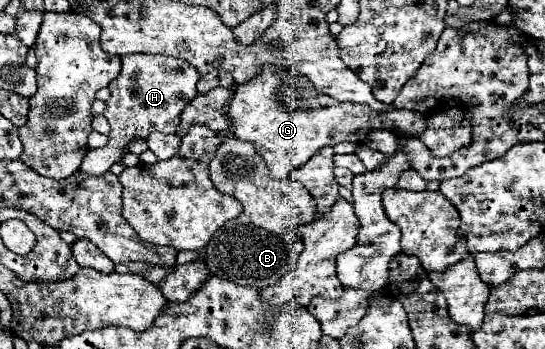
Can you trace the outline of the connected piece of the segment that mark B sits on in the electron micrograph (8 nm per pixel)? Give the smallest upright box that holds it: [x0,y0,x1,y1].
[205,137,317,289]

